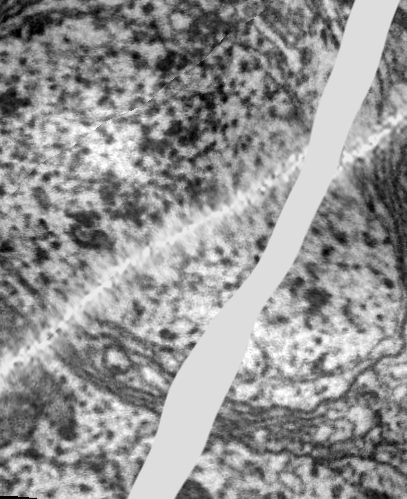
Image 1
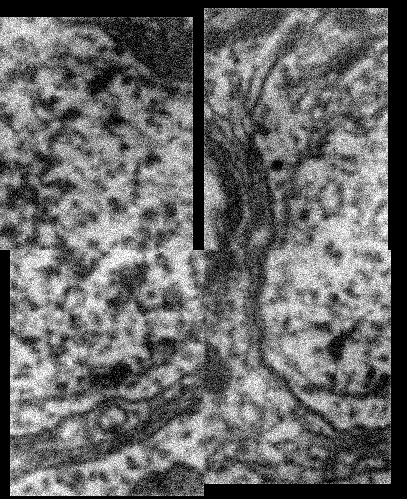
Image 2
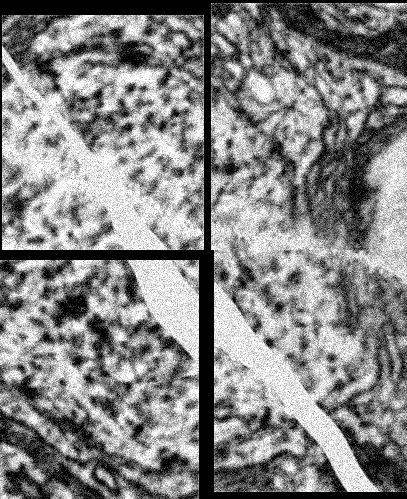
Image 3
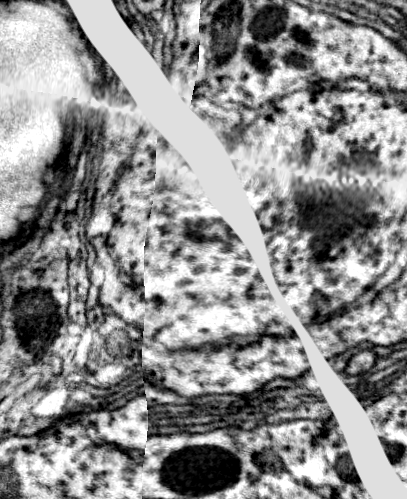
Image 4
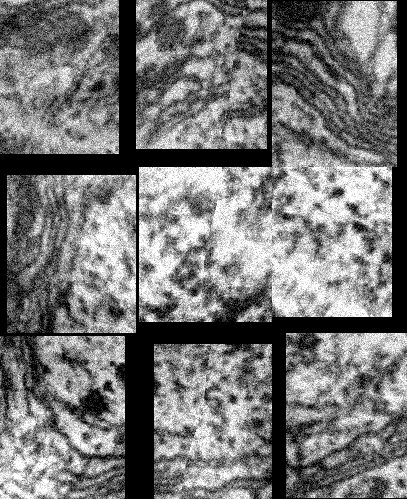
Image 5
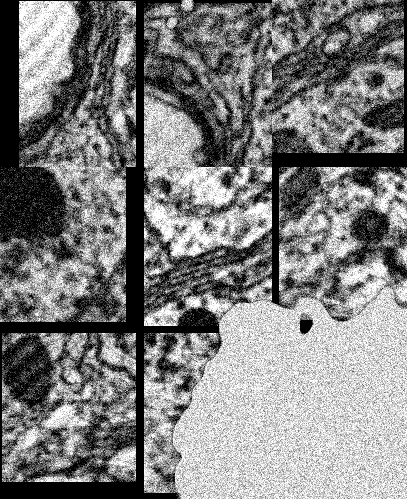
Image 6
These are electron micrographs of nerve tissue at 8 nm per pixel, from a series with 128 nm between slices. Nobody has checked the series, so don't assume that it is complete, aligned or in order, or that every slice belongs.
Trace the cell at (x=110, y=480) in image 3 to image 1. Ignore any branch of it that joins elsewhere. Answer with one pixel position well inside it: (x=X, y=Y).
(x=117, y=360)

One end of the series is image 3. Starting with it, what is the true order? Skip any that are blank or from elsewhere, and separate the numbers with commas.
3, 1, 2, 5, 6, 4

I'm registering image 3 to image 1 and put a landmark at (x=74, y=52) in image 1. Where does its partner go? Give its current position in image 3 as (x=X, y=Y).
(x=62, y=101)

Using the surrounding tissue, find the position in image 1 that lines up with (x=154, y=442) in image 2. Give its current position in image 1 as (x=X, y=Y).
(x=65, y=370)

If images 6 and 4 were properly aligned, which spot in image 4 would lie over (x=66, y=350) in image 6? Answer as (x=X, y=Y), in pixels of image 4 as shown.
(x=70, y=294)

